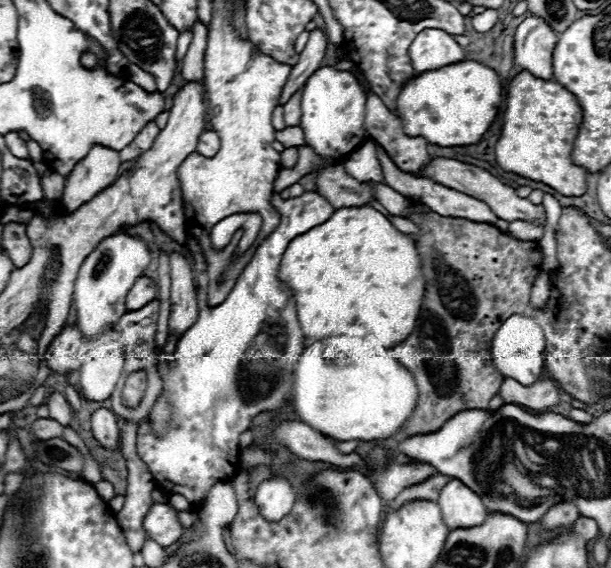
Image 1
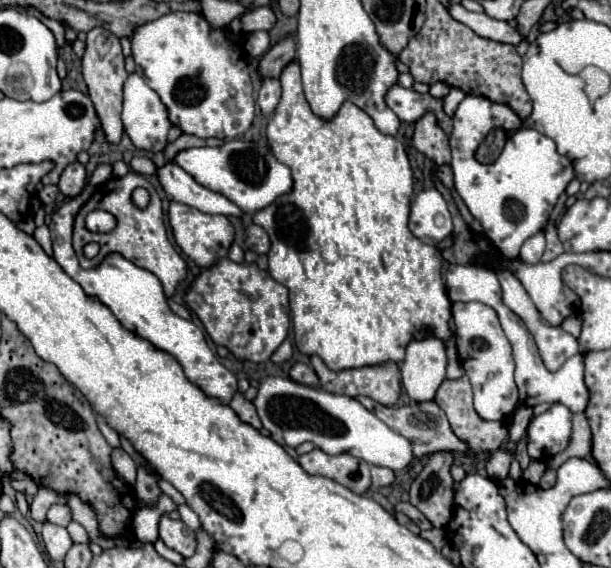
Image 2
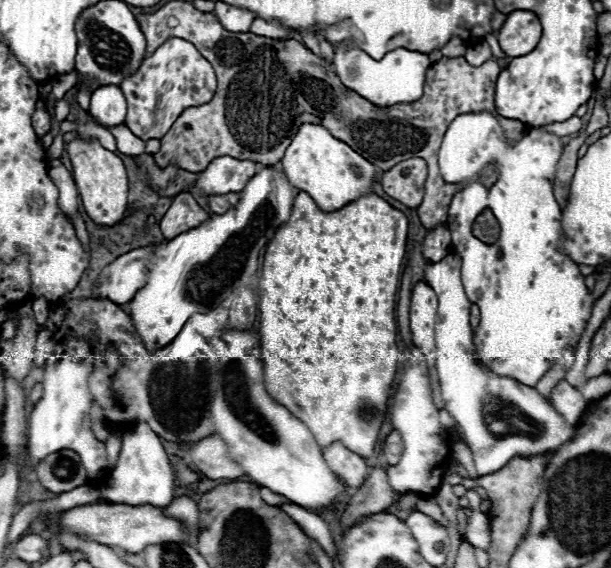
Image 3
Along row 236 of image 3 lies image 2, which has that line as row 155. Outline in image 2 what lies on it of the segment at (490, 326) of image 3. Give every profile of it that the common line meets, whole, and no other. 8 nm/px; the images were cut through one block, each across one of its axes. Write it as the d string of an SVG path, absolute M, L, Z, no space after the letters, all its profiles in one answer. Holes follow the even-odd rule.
M466 96L454 112L452 172L454 186L468 206L470 214L482 224L488 240L508 258L516 258L520 246L536 232L540 232L558 200L574 178L572 162L556 152L556 144L534 128L520 128L508 134L506 146L494 164L480 164L476 150L490 130L502 124L522 124L520 116L510 106L492 102L484 96Z

